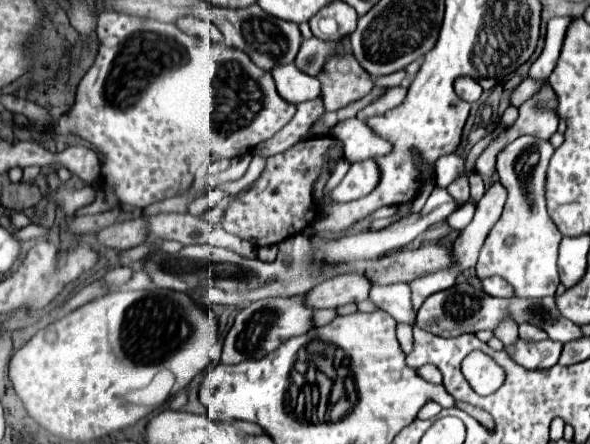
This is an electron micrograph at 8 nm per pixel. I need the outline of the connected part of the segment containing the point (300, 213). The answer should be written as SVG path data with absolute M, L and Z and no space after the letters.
M331 137L303 139L283 153L271 155L265 161L265 169L253 181L253 185L227 199L223 213L223 229L253 243L255 247L275 245L283 239L303 231L315 219L315 203L311 199L311 185L321 169L333 171L335 161L325 159L325 151L333 143Z

